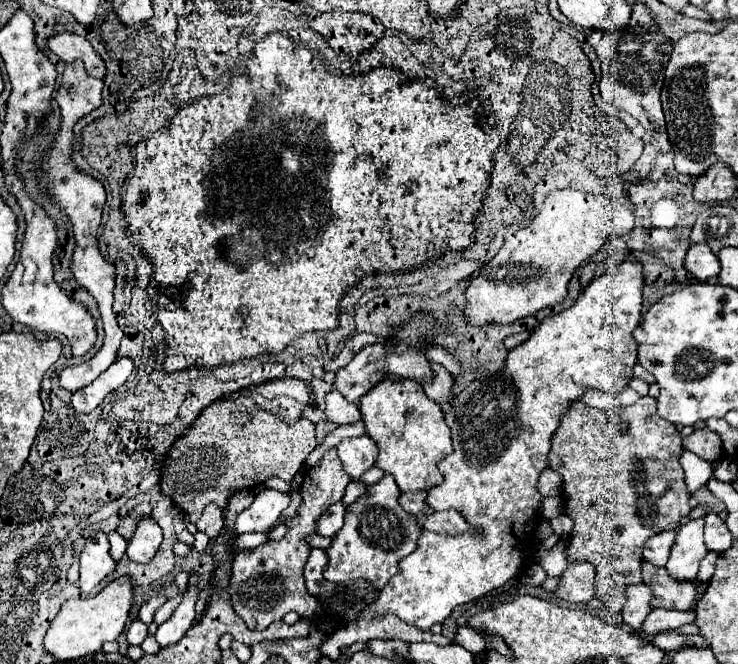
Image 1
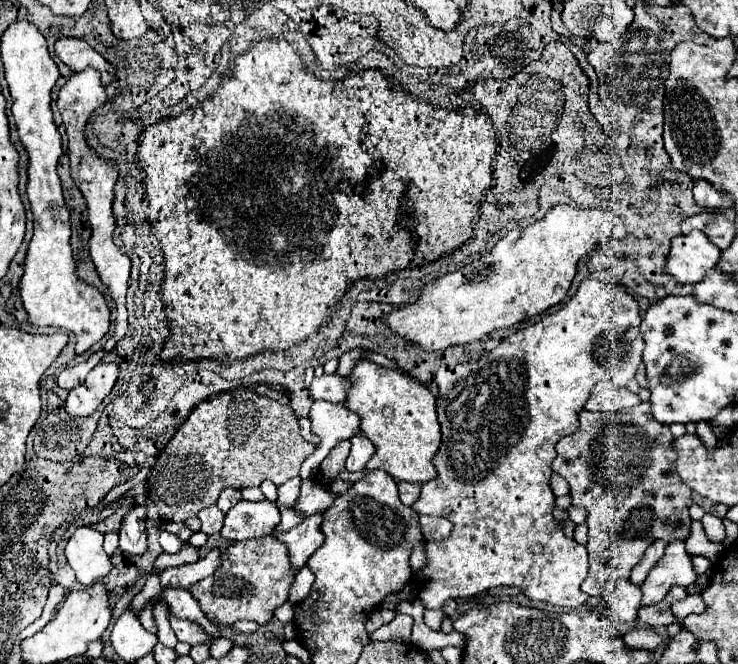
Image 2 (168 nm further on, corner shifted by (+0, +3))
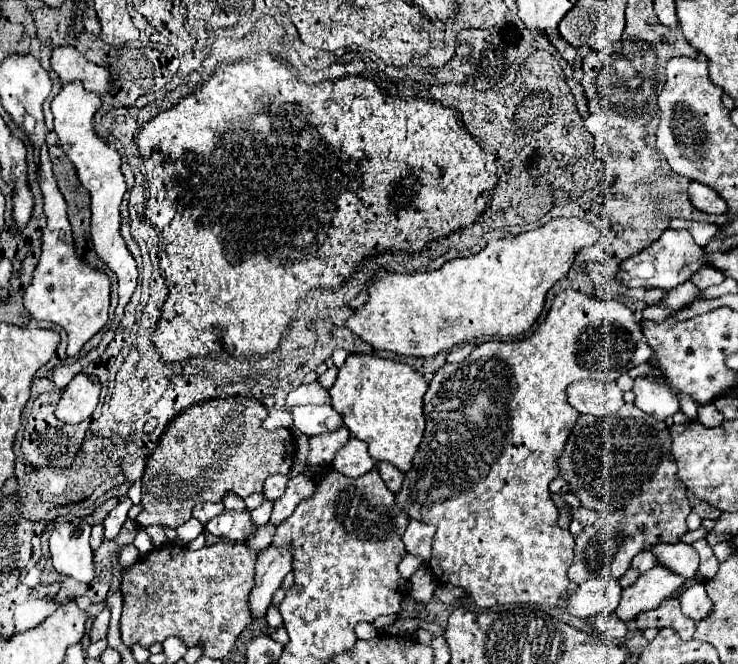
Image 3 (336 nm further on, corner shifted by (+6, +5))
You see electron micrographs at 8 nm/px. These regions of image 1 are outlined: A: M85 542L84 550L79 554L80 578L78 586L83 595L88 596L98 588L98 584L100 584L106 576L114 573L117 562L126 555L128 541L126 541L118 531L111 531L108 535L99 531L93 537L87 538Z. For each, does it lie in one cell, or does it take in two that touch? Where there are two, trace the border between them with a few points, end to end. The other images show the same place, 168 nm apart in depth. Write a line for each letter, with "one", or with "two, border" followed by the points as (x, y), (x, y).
A: two, border (107, 535), (108, 553), (116, 563)

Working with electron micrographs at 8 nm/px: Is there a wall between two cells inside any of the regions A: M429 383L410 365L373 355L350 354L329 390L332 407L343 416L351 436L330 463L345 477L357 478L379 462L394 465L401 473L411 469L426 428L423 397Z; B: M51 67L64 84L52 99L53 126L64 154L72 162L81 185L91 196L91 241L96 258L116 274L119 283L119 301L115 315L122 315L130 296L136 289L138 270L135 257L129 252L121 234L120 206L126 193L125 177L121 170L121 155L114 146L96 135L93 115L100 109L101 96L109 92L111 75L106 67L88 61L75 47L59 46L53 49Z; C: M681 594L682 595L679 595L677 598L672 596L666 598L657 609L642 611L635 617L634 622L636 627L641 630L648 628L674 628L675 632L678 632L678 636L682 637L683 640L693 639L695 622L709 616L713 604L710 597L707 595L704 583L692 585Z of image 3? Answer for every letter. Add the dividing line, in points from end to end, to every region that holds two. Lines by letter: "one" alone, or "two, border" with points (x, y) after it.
A: two, border (351, 436), (356, 436), (365, 442), (367, 453), (375, 464)
B: two, border (64, 84), (78, 79), (85, 88), (101, 95)
C: two, border (678, 597), (681, 610), (694, 622)

